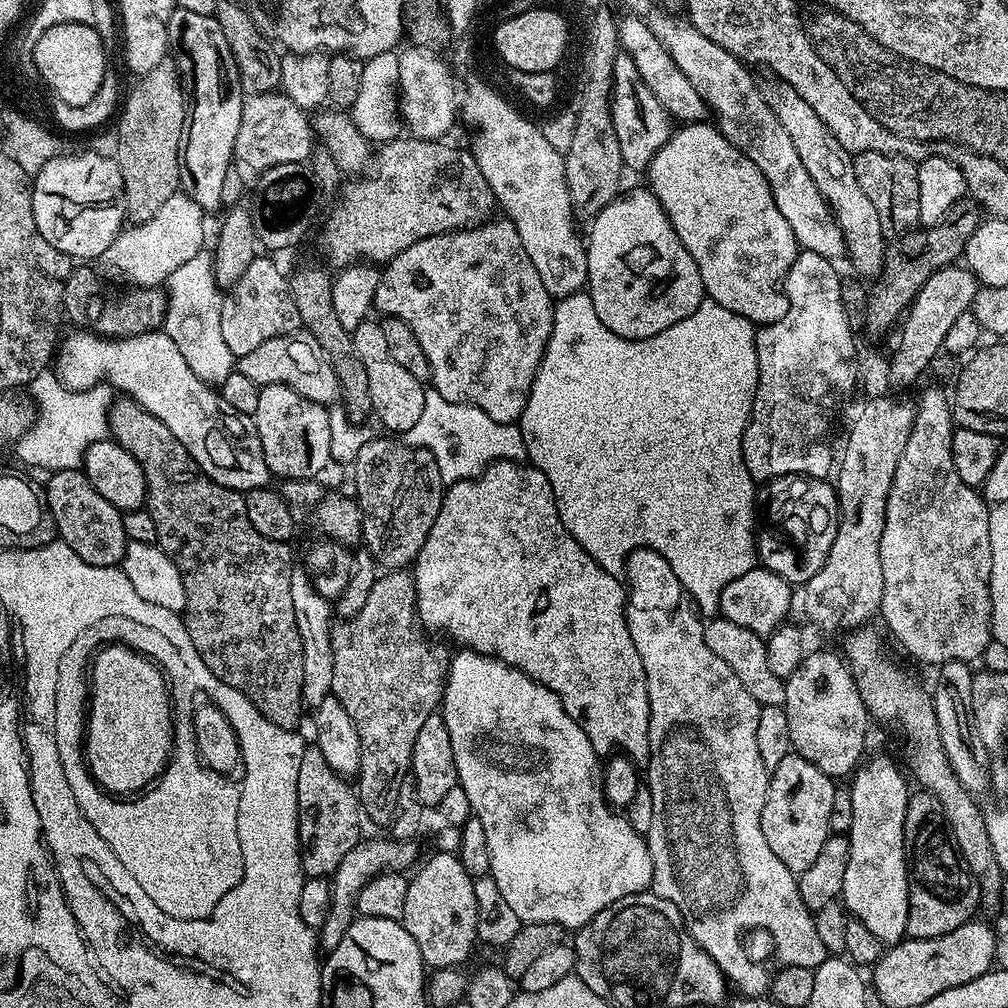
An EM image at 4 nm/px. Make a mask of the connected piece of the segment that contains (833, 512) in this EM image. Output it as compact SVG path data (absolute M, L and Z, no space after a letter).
M778 476L759 489L758 516L756 554L759 563L782 577L787 584L807 584L818 570L822 570L824 557L830 546L834 546L834 534L838 534L840 499L836 496L835 487L827 479L816 480L813 476Z

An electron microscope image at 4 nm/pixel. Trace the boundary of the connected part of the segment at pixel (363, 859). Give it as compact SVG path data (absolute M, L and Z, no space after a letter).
M361 839L359 844L338 862L338 870L330 877L331 888L329 890L329 906L325 922L318 929L318 944L325 953L332 952L338 942L342 942L342 932L345 932L354 919L354 905L362 886L371 880L373 876L379 876L381 872L400 872L411 869L417 863L416 855L419 854L419 843L416 840L368 840Z

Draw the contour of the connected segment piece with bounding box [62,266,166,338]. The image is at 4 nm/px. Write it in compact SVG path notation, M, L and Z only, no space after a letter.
M76 266L68 274L68 281L64 284L64 303L63 309L66 316L72 320L79 318L83 312L88 312L88 320L101 336L109 338L119 338L121 336L137 336L154 332L164 327L164 312L161 305L165 303L166 296L159 287L137 288L135 286L127 289L125 296L117 298L113 304L96 304L96 276L97 273L91 272L91 267Z

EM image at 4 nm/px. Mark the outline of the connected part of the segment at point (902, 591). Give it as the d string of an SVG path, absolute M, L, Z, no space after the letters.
M928 388L921 394L920 400L915 401L916 417L912 423L910 438L906 438L906 446L902 450L902 458L898 458L898 470L894 470L894 478L890 486L890 494L886 500L886 524L883 527L882 542L879 543L879 557L882 561L883 596L880 603L879 615L903 648L914 658L926 663L939 666L950 661L964 663L977 661L992 641L992 603L990 602L989 578L993 569L993 554L990 551L989 514L990 508L983 495L977 489L971 488L962 478L958 478L958 470L954 470L952 457L952 433L954 421L949 393L940 388Z

